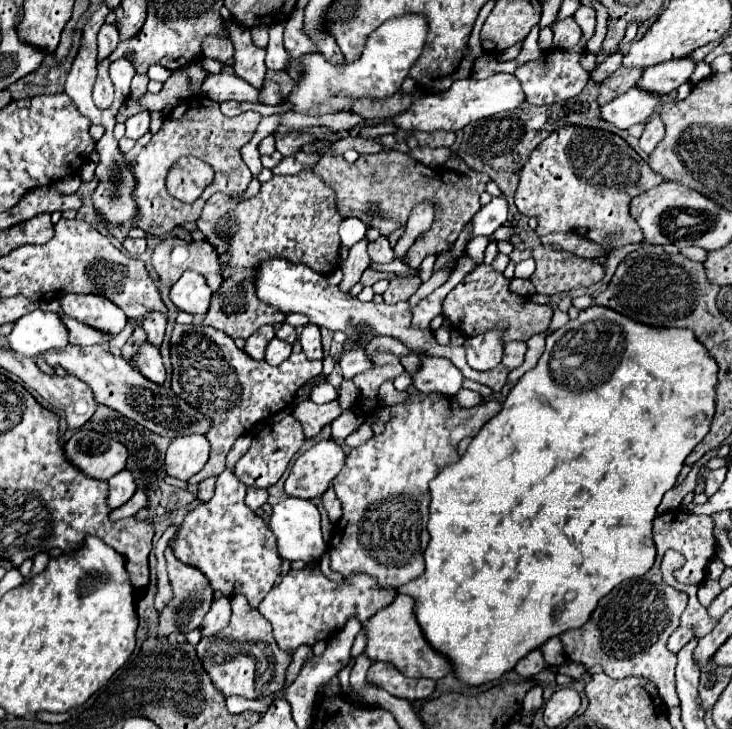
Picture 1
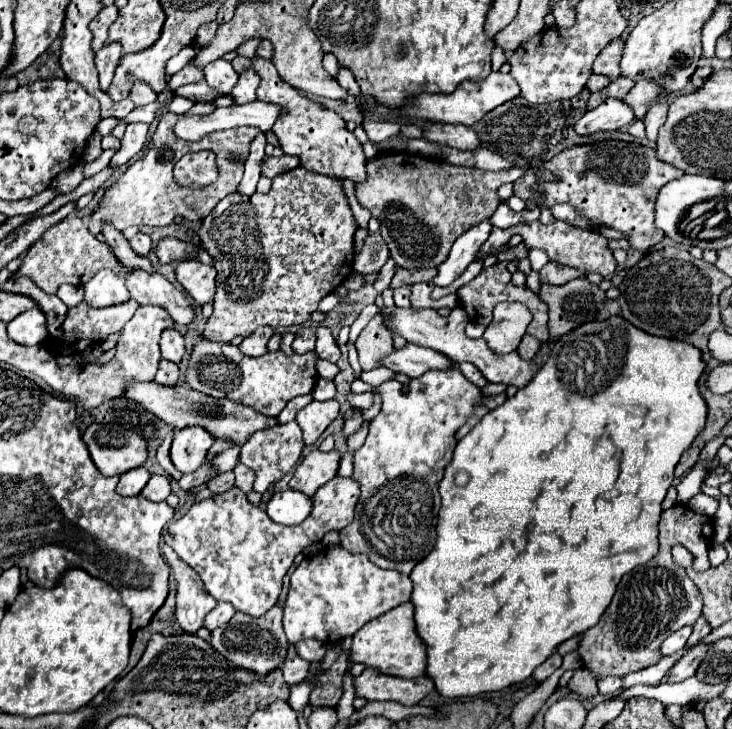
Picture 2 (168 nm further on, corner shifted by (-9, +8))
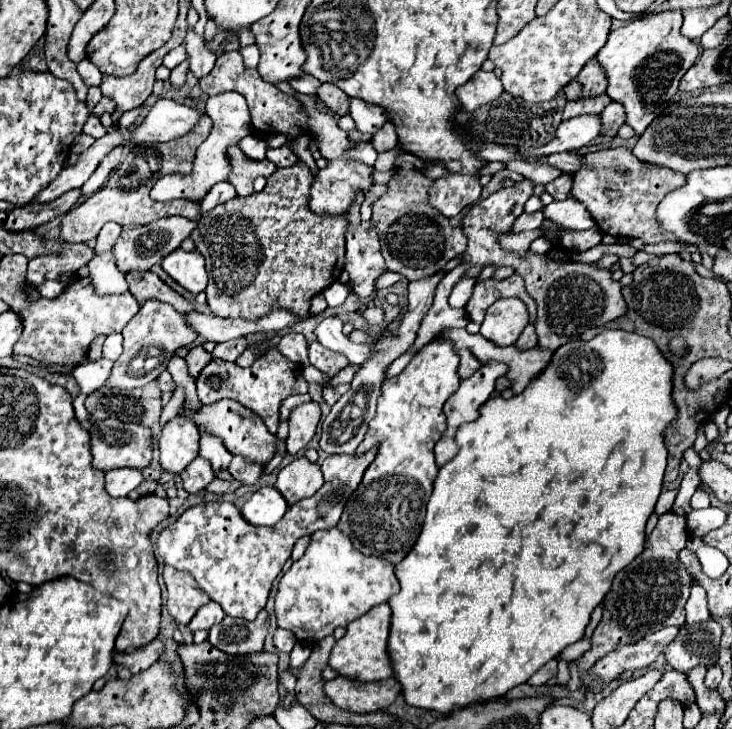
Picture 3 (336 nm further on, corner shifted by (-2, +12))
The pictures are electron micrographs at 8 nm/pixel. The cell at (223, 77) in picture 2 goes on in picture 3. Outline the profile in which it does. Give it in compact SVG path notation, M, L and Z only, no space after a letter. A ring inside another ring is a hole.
M191 28L185 36L185 46L187 46L187 54L189 54L189 64L191 64L189 68L195 74L195 78L207 76L213 70L217 56L203 48L203 38L199 38Z

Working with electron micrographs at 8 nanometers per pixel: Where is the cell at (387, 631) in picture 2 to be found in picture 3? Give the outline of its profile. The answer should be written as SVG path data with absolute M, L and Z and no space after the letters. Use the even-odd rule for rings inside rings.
M379 604L371 608L363 618L357 618L347 626L347 634L341 640L337 640L337 644L331 650L329 666L335 668L341 676L361 680L361 682L393 678L395 672L393 672L391 656L387 652L389 630L391 630L391 606Z

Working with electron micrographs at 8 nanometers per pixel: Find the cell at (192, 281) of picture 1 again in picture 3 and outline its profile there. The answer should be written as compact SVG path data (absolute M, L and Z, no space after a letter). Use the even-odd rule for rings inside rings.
M177 248L175 252L163 258L161 266L175 282L179 282L191 294L199 294L207 288L209 276L205 270L205 260L197 250L185 252Z

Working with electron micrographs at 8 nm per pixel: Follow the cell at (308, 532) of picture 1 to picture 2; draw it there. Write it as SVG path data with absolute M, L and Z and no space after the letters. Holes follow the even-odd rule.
M294 490L274 492L266 506L266 514L270 516L270 520L284 526L300 524L304 518L308 518L310 510L312 510L312 500L308 496L302 496L302 492Z

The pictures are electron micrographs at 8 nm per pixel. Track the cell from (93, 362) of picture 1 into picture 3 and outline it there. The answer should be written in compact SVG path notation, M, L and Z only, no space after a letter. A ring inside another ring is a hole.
M217 400L217 402L207 404L207 406L201 404L201 408L195 412L191 412L191 408L181 408L179 414L193 420L199 430L213 434L213 436L219 436L231 454L247 456L251 462L259 462L259 464L267 464L271 460L271 456L275 454L275 446L273 446L275 436L267 430L263 420L259 416L255 416L253 410L241 406L235 400Z

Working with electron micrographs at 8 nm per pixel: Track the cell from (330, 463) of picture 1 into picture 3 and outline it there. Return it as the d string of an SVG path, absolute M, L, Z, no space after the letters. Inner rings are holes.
M299 456L291 464L281 468L275 484L275 488L285 496L289 504L313 496L321 486L321 466L317 462L309 462L305 456Z

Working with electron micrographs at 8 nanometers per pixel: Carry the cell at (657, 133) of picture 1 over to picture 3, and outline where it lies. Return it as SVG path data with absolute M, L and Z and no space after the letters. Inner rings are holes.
M679 10L635 18L627 26L611 30L607 44L597 54L597 60L609 78L607 94L611 100L625 104L627 124L633 126L637 134L643 134L645 128L673 102L679 80L699 56L697 44L681 34L681 24L683 14Z

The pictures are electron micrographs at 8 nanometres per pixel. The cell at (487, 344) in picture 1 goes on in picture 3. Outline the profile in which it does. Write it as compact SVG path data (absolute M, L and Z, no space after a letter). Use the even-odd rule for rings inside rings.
M499 298L489 306L481 324L481 334L499 346L511 346L515 344L527 322L527 306L519 298Z

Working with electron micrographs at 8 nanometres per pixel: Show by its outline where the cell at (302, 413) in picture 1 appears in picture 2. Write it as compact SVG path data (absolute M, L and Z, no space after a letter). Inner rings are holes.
M326 400L326 402L310 402L306 408L302 408L296 416L298 426L304 434L304 444L312 446L318 436L330 426L330 422L338 416L338 402Z

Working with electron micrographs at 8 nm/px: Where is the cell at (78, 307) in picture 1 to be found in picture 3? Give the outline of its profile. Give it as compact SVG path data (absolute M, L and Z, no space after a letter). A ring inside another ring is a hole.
M103 252L97 254L91 262L89 262L89 278L93 284L93 290L99 296L107 296L107 294L121 294L127 292L129 286L125 282L125 276L121 274L121 270L115 264L115 256L113 252Z

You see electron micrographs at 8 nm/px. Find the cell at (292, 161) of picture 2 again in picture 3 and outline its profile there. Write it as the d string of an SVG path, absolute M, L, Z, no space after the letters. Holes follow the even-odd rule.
M239 146L231 148L231 176L227 180L231 180L231 184L235 184L237 194L239 196L249 196L249 188L253 186L253 180L257 176L271 176L277 166L269 160L251 160L249 156L245 156Z

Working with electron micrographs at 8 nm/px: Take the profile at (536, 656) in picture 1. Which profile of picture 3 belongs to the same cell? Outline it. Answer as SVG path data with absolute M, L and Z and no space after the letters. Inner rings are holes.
M553 658L545 666L541 666L527 682L531 686L543 686L543 684L547 684L547 682L551 682L555 678L555 672L557 672L557 658Z

